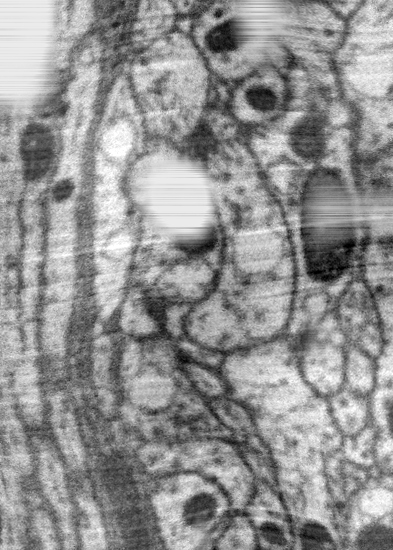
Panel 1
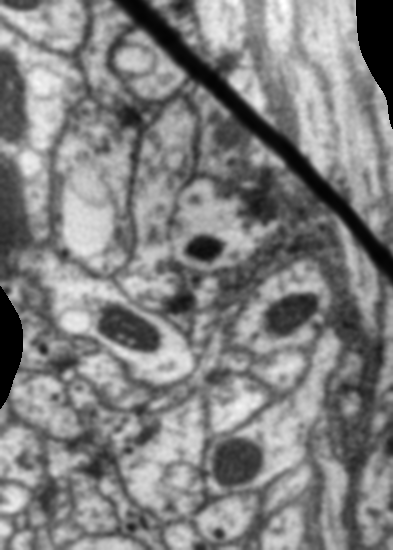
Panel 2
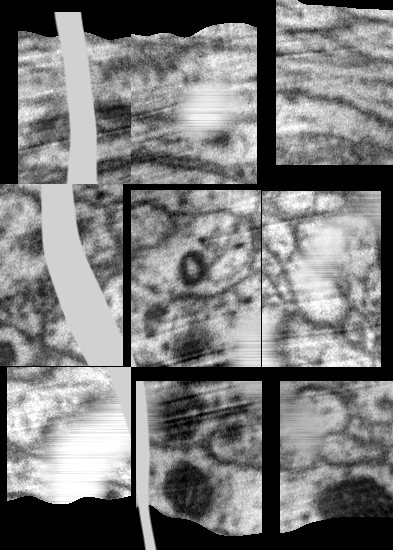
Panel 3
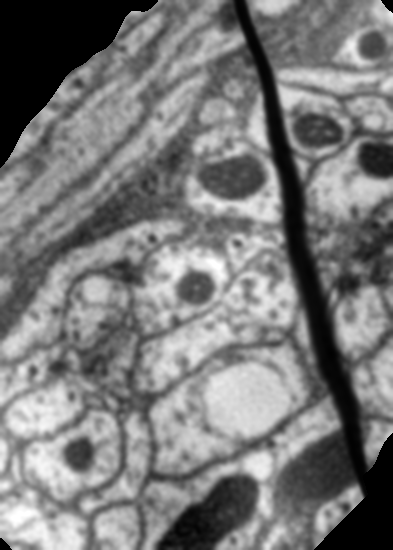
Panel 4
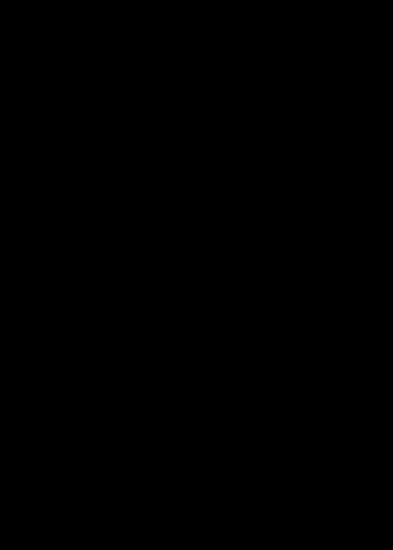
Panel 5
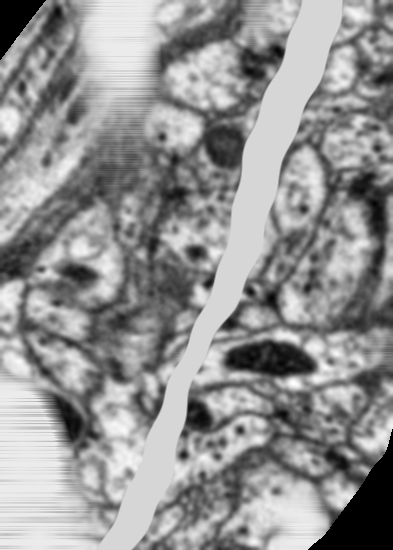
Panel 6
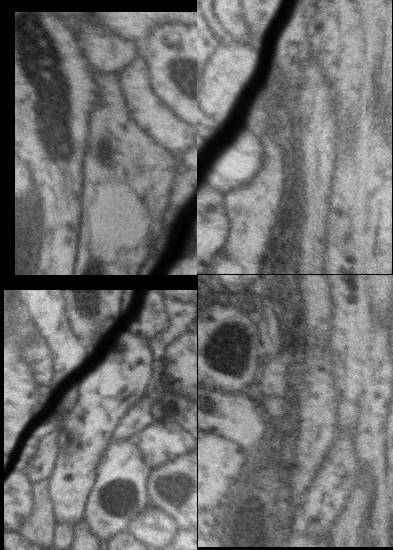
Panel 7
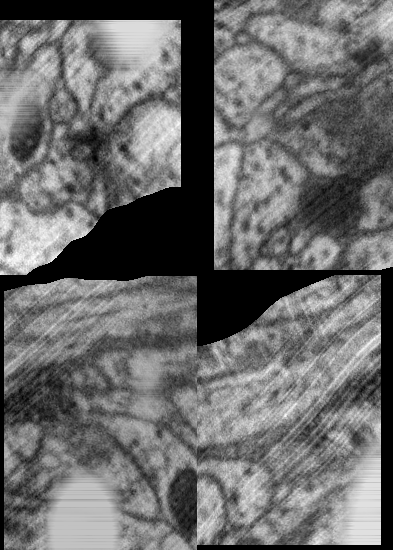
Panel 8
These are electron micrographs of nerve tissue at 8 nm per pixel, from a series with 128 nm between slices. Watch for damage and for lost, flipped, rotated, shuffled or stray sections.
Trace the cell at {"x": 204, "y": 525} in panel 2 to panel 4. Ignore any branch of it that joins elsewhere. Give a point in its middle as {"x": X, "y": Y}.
{"x": 357, "y": 105}

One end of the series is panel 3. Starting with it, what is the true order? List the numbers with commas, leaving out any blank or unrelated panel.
3, 1, 7, 4, 2, 6, 8

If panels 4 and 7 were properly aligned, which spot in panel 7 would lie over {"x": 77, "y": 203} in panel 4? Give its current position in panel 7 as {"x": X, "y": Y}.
{"x": 320, "y": 216}

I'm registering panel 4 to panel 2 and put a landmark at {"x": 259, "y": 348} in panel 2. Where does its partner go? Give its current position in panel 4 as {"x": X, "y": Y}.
{"x": 264, "y": 178}

